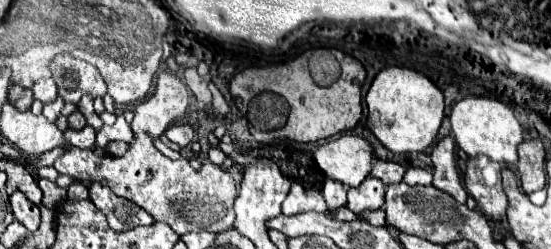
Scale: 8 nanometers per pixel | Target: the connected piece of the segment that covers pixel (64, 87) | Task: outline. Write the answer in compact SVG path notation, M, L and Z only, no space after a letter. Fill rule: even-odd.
M57 56L53 60L53 72L59 94L65 102L73 102L77 106L83 94L89 94L91 98L103 98L107 94L103 76L93 64L85 60L77 60L73 56Z

